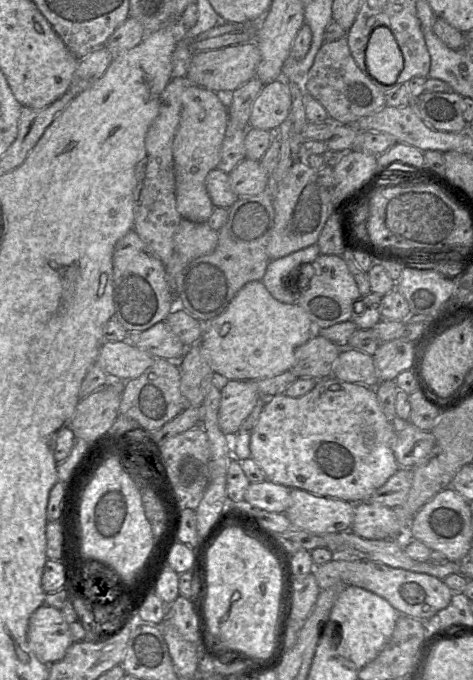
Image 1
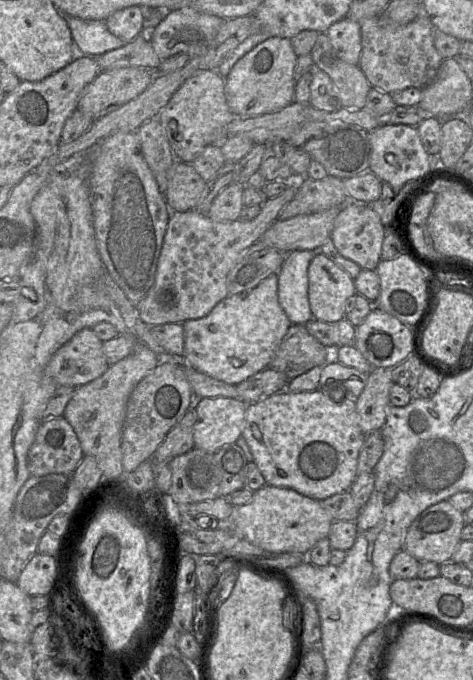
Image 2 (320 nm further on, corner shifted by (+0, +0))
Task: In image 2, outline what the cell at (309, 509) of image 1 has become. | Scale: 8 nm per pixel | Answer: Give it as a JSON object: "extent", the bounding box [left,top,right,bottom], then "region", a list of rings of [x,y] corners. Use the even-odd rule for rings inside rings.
{"extent":[222,484,334,556],"region":[[[266,484],[254,492],[252,499],[244,505],[233,506],[229,521],[222,522],[223,526],[233,527],[237,534],[242,534],[248,541],[270,552],[291,552],[306,556],[311,548],[323,538],[328,537],[334,520],[318,500],[307,497],[299,492],[287,488]]]}

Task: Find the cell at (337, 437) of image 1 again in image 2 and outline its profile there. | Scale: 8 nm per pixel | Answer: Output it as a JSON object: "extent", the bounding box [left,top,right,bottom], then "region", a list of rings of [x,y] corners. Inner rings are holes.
{"extent":[241,389,366,500],"region":[[[284,389],[259,401],[246,403],[241,436],[245,439],[266,484],[291,488],[315,500],[324,500],[348,491],[357,477],[360,449],[366,434],[359,426],[355,398],[321,389],[290,391]]]}

